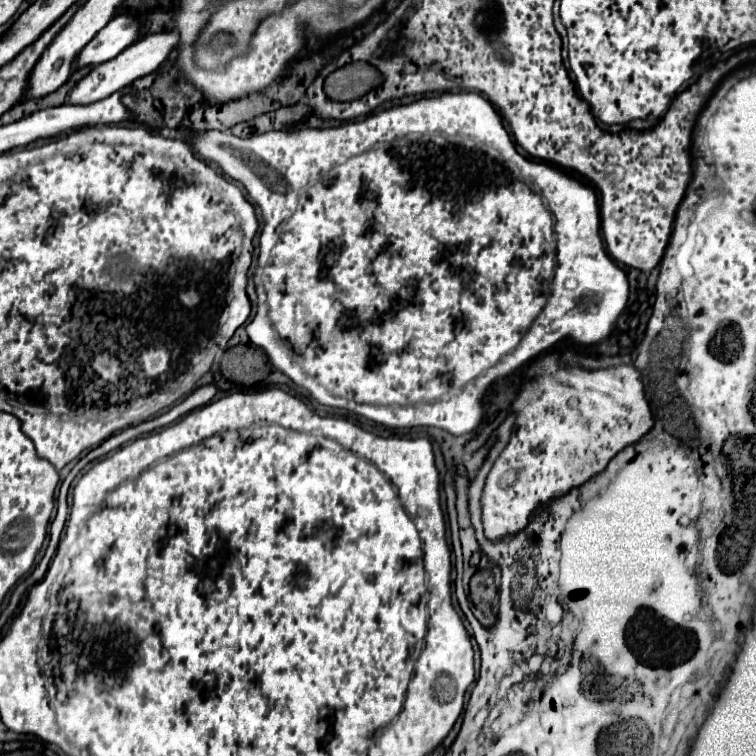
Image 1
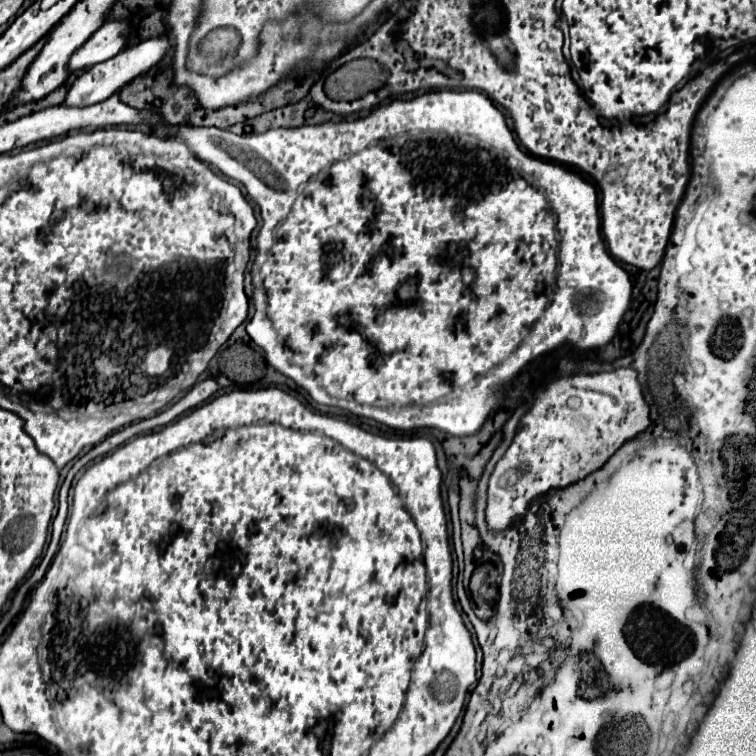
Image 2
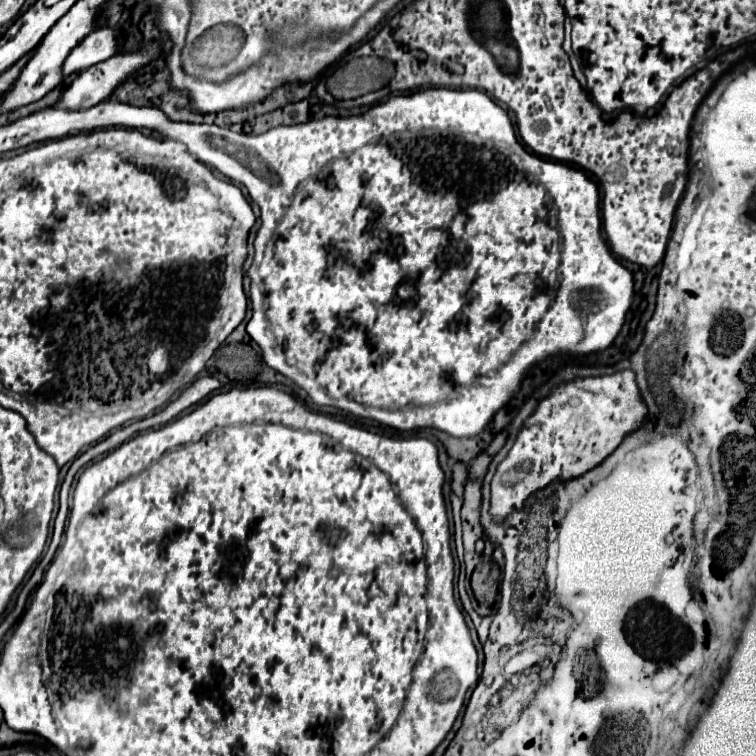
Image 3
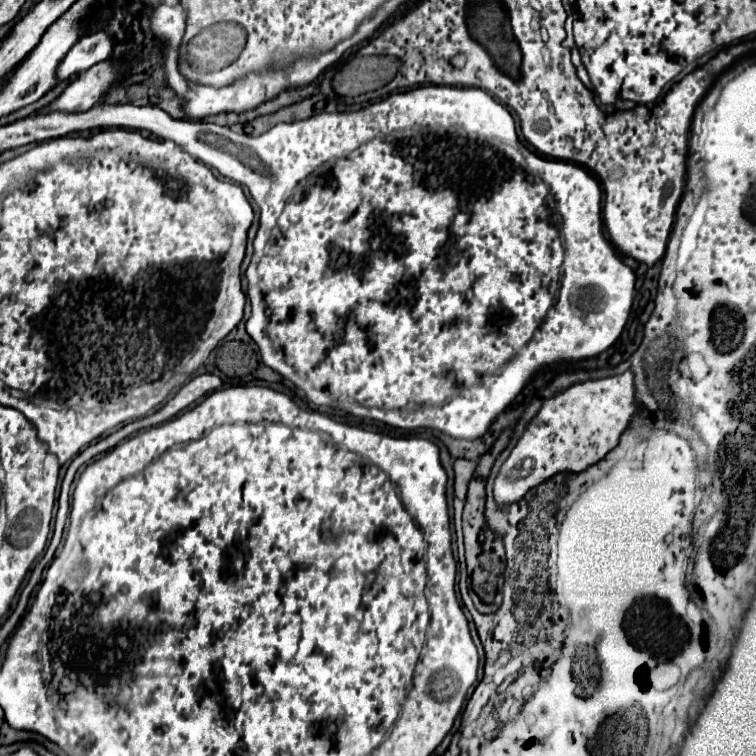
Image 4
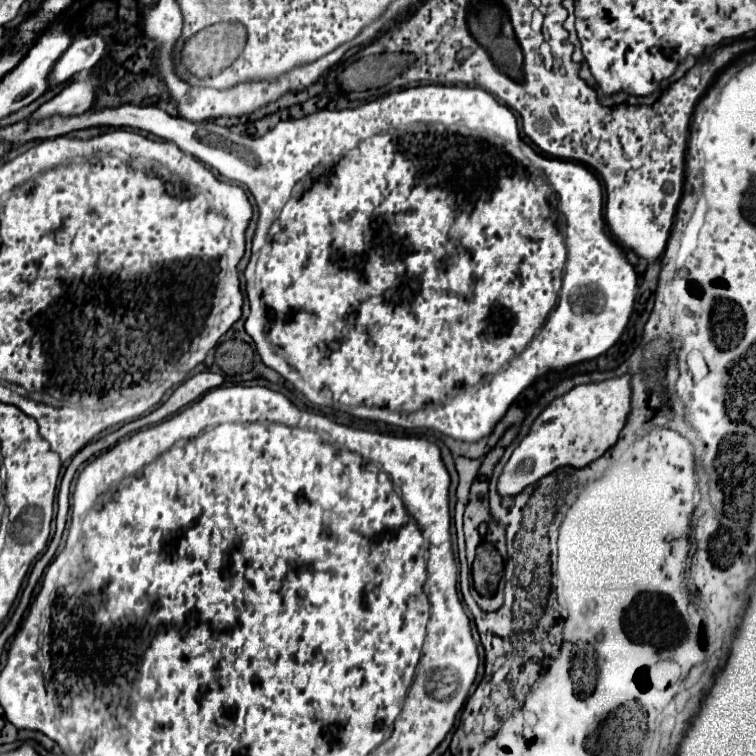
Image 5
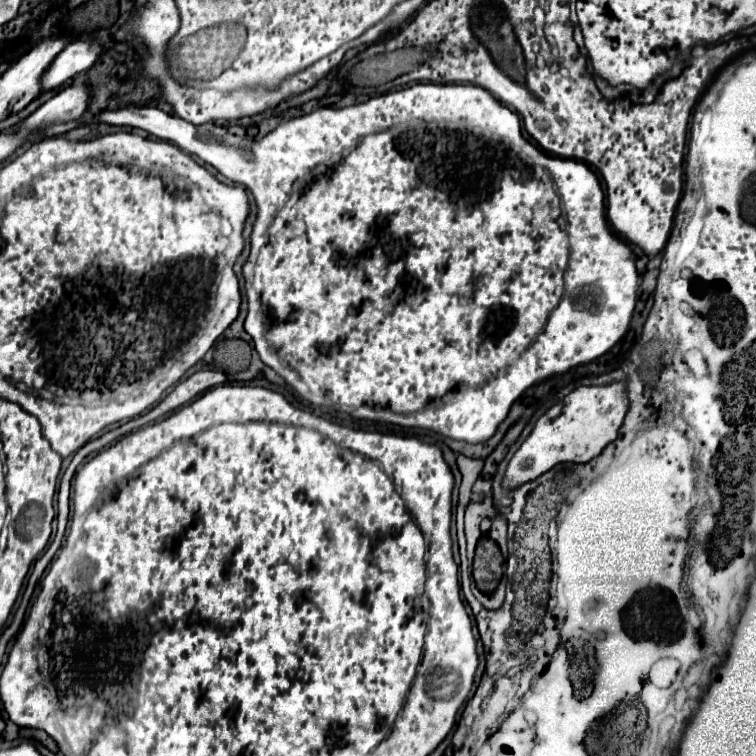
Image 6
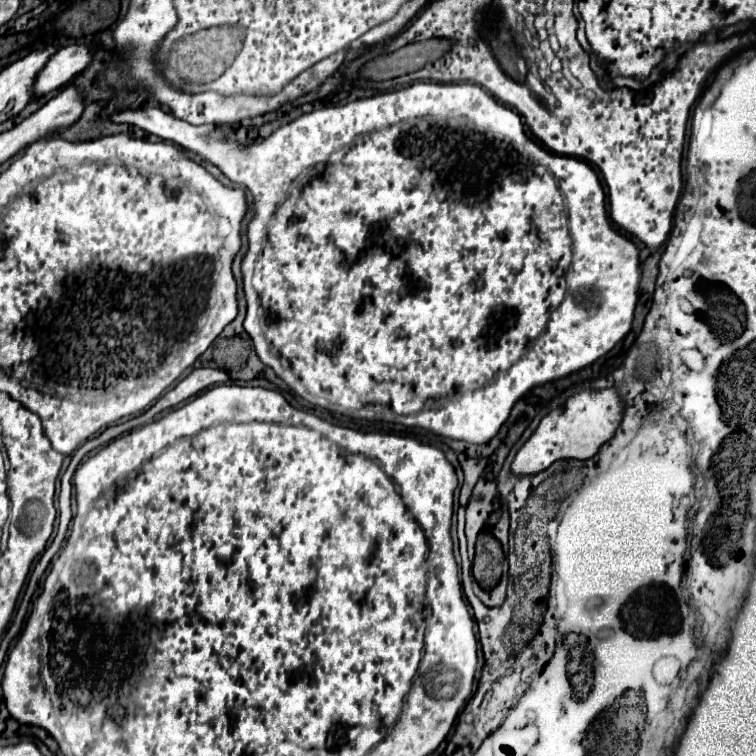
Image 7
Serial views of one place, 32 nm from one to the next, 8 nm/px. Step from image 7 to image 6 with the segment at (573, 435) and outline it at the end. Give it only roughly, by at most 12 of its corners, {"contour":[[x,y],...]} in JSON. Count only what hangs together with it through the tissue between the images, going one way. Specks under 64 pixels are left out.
{"contour":[[626,380],[550,406],[508,462],[512,492],[618,438]]}

